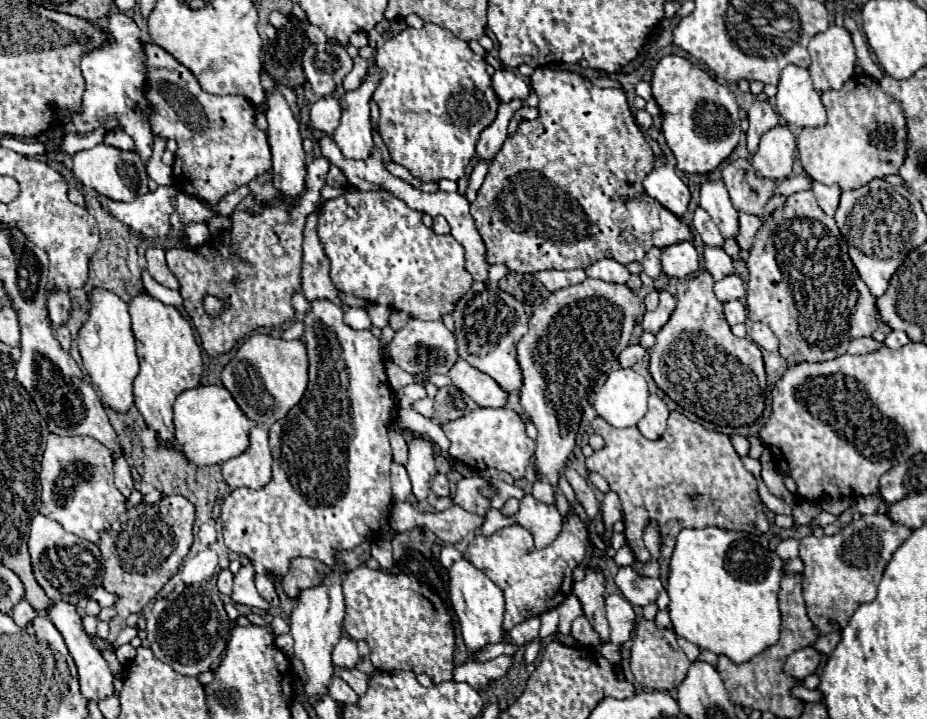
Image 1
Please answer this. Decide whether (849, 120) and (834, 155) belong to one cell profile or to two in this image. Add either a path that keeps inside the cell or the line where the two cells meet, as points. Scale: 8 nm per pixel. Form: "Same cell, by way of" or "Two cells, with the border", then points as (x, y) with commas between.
Same cell, by way of (842, 138)

